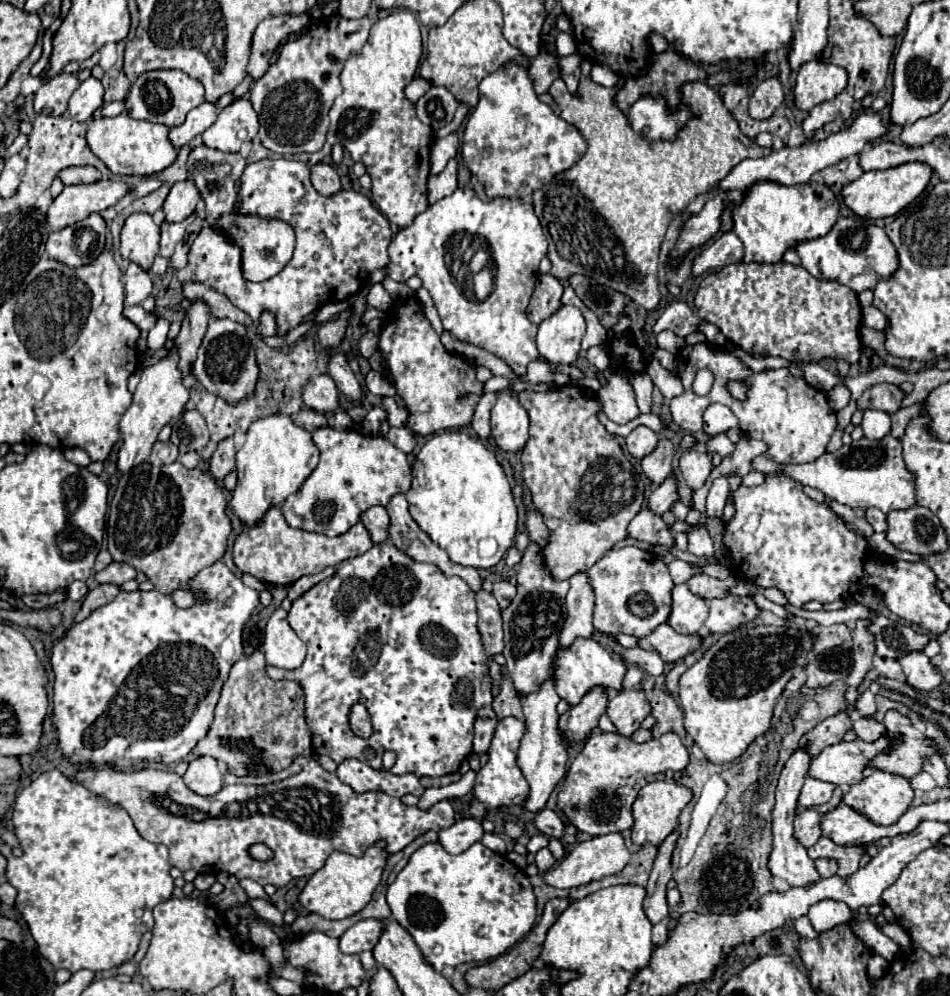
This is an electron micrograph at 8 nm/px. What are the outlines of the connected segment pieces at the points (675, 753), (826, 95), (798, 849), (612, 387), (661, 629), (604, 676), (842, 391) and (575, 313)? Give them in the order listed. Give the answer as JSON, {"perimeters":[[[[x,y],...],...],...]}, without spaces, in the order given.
{"perimeters":[[[[667,732],[645,744],[637,744],[619,734],[591,734],[559,786],[557,808],[569,824],[589,836],[623,832],[633,826],[631,806],[639,790],[647,784],[646,777],[669,768],[673,772],[683,772],[687,766],[689,752],[675,732]]],[[[811,60],[801,66],[795,84],[795,106],[811,110],[813,106],[835,98],[847,86],[847,72],[841,66]]],[[[797,750],[791,754],[791,758],[787,760],[779,784],[777,784],[777,792],[775,792],[775,806],[771,812],[771,822],[773,822],[773,850],[769,856],[769,872],[777,878],[783,878],[789,886],[809,886],[815,884],[819,880],[819,874],[813,866],[813,860],[807,856],[807,848],[799,844],[799,840],[793,836],[793,818],[797,814],[797,798],[803,786],[803,780],[807,776],[807,768],[809,768],[811,756],[807,756],[807,750]]],[[[609,368],[603,372],[607,384],[597,392],[597,400],[603,406],[603,412],[609,420],[617,424],[627,424],[629,420],[639,416],[639,408],[635,404],[635,394],[627,376],[619,376]]],[[[661,624],[651,634],[639,638],[639,648],[657,652],[663,658],[663,662],[677,662],[699,646],[701,646],[699,636],[677,634],[669,624]]],[[[579,638],[575,640],[575,644],[567,650],[559,650],[557,654],[557,660],[555,660],[555,672],[553,672],[553,678],[555,678],[555,690],[557,694],[567,700],[571,706],[577,706],[581,702],[581,698],[595,686],[601,686],[605,690],[615,690],[615,692],[621,692],[623,690],[623,678],[625,678],[625,664],[623,660],[611,656],[611,652],[601,646],[597,640],[593,638]]],[[[835,386],[831,392],[829,392],[829,404],[833,410],[841,410],[845,408],[847,404],[851,402],[851,392],[847,386]]],[[[561,306],[553,316],[539,324],[537,348],[553,364],[573,364],[585,334],[585,320],[575,306]]]]}

